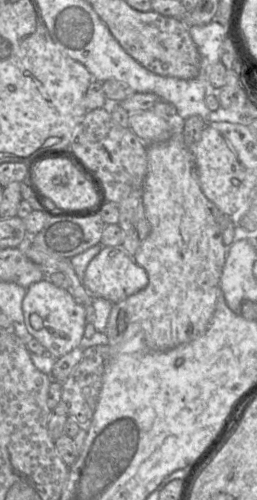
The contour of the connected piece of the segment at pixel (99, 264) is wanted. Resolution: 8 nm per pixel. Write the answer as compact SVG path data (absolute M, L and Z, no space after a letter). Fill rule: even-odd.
M104 246L88 264L82 284L92 298L104 298L116 304L144 289L148 275L122 247Z

